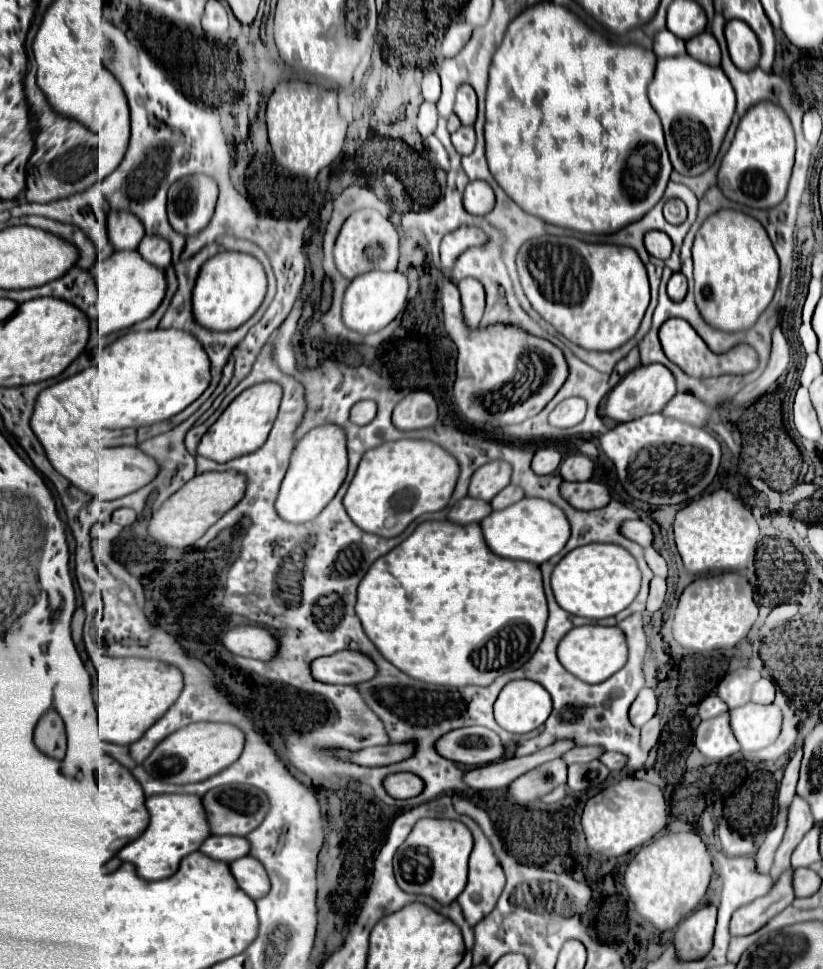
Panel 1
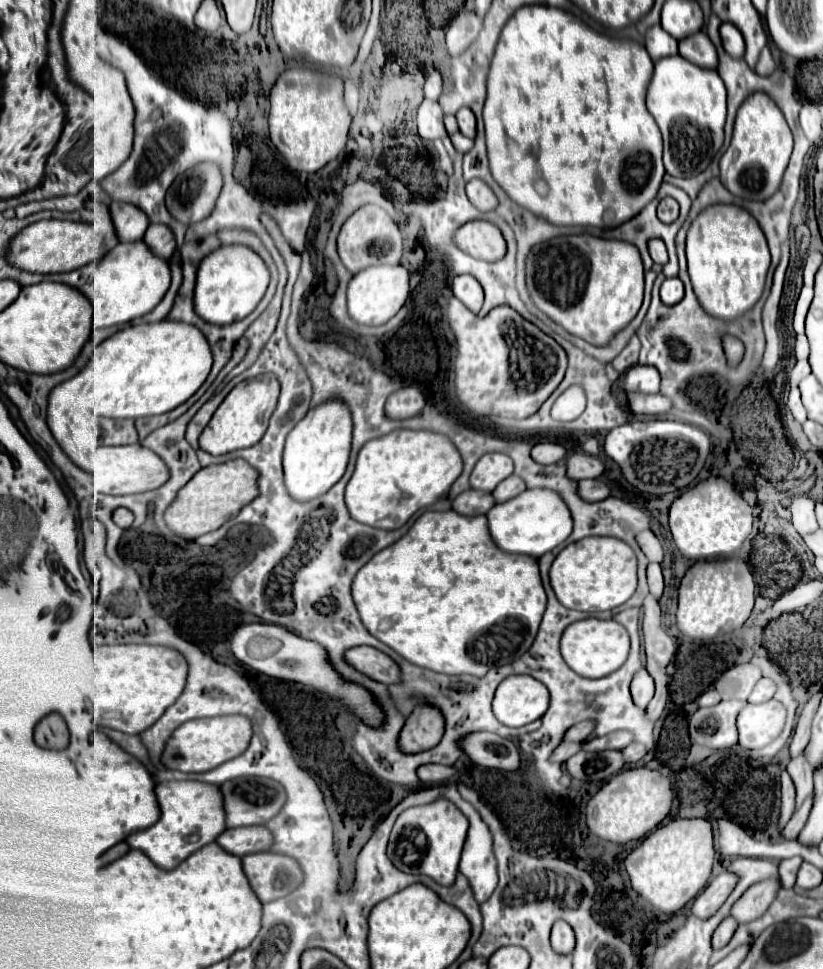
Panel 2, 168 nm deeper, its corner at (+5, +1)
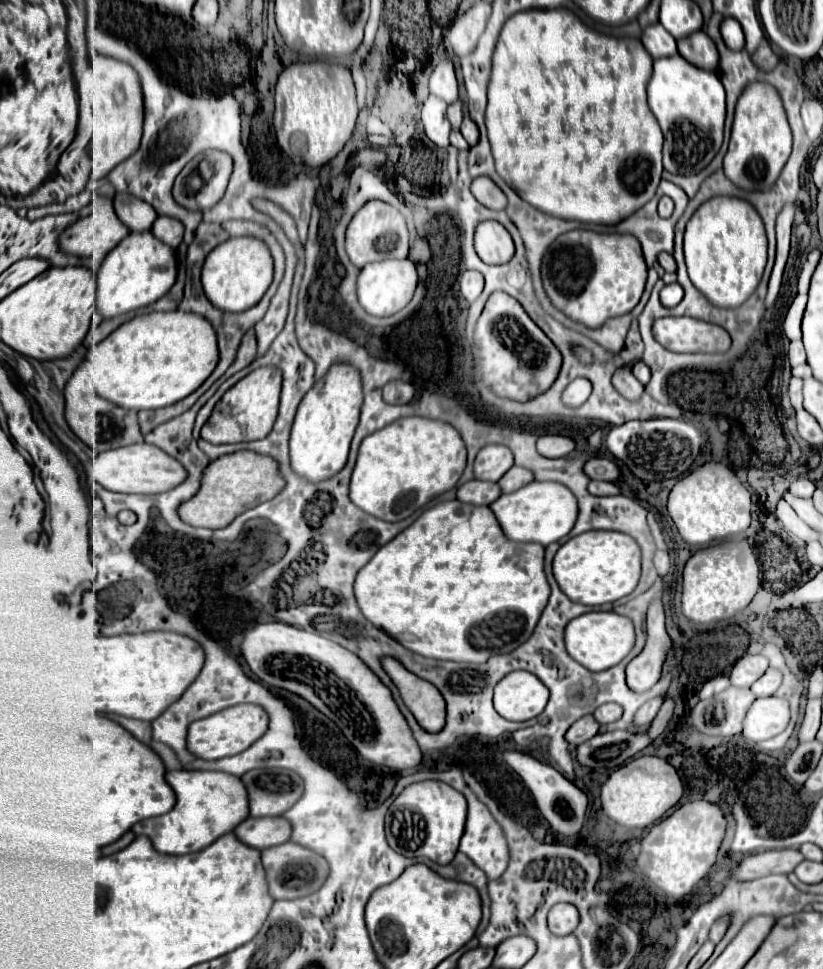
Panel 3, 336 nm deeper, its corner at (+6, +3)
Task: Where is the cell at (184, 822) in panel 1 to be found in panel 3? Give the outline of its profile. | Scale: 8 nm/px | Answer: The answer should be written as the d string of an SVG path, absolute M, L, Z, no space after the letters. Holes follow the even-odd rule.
M170 771L166 773L168 783L176 793L176 805L172 811L144 819L132 827L136 835L148 835L154 847L170 855L196 853L218 837L230 833L238 823L248 817L248 793L240 777L224 771Z

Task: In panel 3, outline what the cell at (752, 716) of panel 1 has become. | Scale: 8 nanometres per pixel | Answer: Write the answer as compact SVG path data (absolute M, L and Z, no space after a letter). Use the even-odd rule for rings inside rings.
M760 697L750 707L746 719L744 719L744 737L748 741L764 741L778 733L782 733L788 727L790 721L790 709L788 701L780 697Z

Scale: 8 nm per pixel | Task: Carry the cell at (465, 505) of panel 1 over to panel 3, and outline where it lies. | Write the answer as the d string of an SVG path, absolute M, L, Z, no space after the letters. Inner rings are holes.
M472 479L458 487L458 499L464 503L472 503L472 505L490 505L492 501L498 499L500 493L502 491L498 483L480 481L480 479Z

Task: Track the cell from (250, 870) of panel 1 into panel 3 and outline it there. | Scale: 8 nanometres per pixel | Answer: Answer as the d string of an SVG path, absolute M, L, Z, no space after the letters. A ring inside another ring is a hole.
M292 841L282 843L278 847L264 849L262 851L262 863L266 869L270 893L274 899L298 899L298 897L312 895L314 891L318 891L322 887L322 883L326 881L326 877L330 873L330 867L322 855L314 853L308 847L292 843Z

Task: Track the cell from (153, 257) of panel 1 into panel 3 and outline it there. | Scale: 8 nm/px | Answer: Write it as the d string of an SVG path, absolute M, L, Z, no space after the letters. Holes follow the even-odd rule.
M158 217L152 225L152 233L170 247L178 247L184 237L184 225L174 217Z

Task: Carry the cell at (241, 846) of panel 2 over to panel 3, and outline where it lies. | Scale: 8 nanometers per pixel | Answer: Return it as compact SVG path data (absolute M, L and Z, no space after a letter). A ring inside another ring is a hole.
M248 817L234 829L234 833L242 843L262 851L286 843L292 835L292 825L284 817Z

